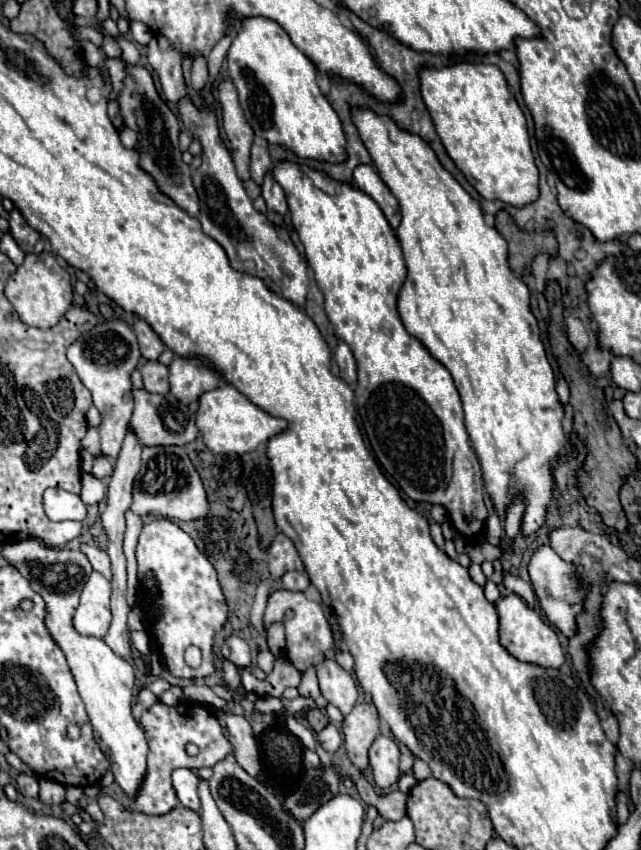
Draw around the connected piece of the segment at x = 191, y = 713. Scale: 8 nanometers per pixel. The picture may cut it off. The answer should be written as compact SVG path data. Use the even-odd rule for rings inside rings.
M156 702L148 712L140 716L140 726L146 734L150 754L148 754L148 774L140 794L136 796L136 808L144 814L166 814L178 806L178 798L174 796L174 788L170 784L170 772L176 768L202 768L214 766L218 760L226 758L232 748L224 736L224 728L218 720L200 704L182 702L178 706L166 706ZM192 742L198 746L198 756L186 754L186 744Z

